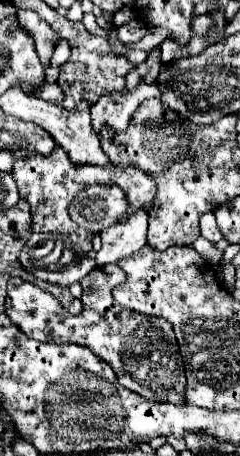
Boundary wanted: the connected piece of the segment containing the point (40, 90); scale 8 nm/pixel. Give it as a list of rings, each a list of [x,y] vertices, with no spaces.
[[[45,83],[43,87],[35,87],[35,91],[37,91],[37,97],[61,105],[61,87],[57,87],[57,83],[53,83],[53,85]]]

